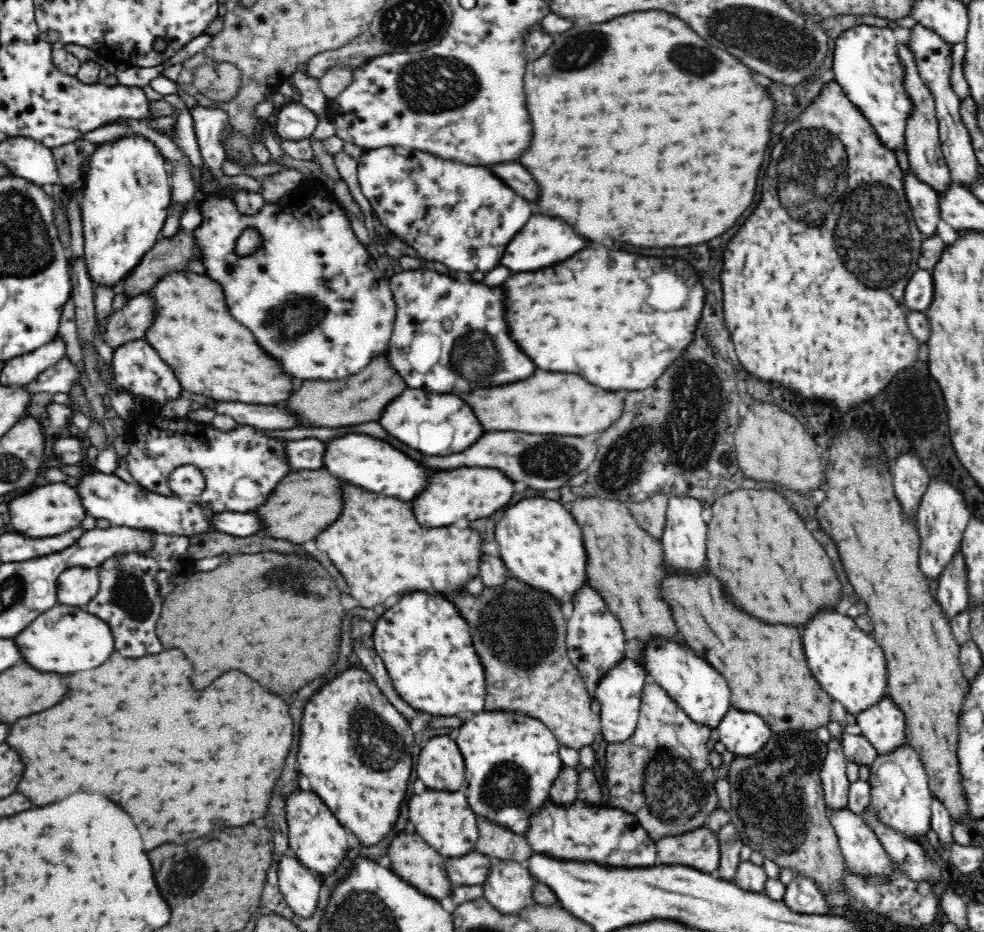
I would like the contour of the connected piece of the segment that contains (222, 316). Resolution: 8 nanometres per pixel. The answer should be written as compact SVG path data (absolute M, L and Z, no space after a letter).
M191 270L162 278L152 291L158 312L146 341L176 373L184 392L210 396L218 402L284 404L300 388L274 356L264 352L254 334L232 318L224 289L208 275Z

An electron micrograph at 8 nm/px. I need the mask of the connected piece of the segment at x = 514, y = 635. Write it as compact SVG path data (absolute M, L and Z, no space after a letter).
M515 577L506 578L498 588L485 588L480 598L470 598L462 594L454 598L454 605L464 614L466 622L472 628L474 646L482 656L486 666L486 710L488 712L518 712L524 716L540 719L554 734L560 747L573 748L580 752L582 748L592 747L596 735L601 733L599 714L590 709L590 694L578 669L570 662L567 655L565 638L567 637L567 620L557 600L531 586L520 582Z

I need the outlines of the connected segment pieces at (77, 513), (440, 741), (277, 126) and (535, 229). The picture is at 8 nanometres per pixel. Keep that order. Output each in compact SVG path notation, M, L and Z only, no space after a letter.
M66 481L48 483L47 485L31 489L25 493L19 493L17 496L12 496L12 500L7 503L12 528L16 528L23 532L24 536L30 537L47 537L54 534L62 534L66 530L72 530L74 526L81 524L86 516L86 508L82 505L82 497L78 493L76 487L72 487Z
M448 736L432 738L422 747L417 778L436 792L456 792L465 780L465 762L458 746Z
M290 100L274 115L273 132L278 140L309 139L319 120L318 115L299 100Z
M532 214L526 228L522 228L522 232L518 232L518 236L508 244L502 264L512 268L514 272L532 272L532 270L560 264L572 258L576 252L588 248L588 244L590 242L584 240L580 234L576 234L570 224L546 214Z

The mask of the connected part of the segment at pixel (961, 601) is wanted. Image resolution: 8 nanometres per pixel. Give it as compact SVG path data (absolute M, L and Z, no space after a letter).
M958 552L950 566L944 570L940 576L937 586L936 601L950 623L960 612L967 608L967 590L965 583L965 566L963 566L963 556Z

